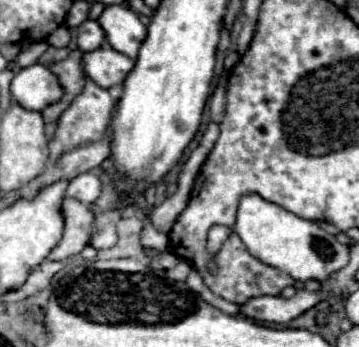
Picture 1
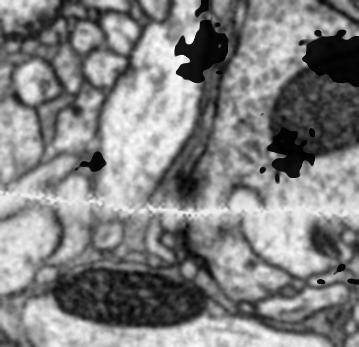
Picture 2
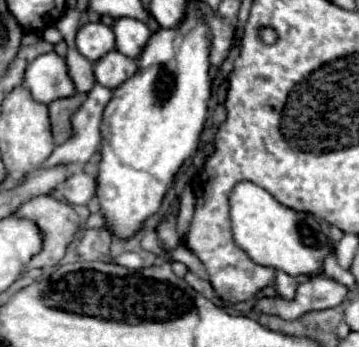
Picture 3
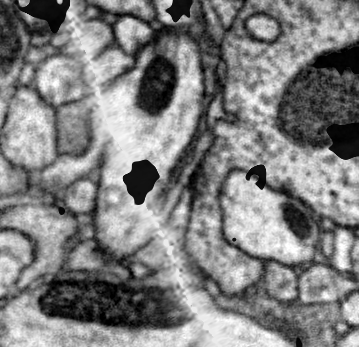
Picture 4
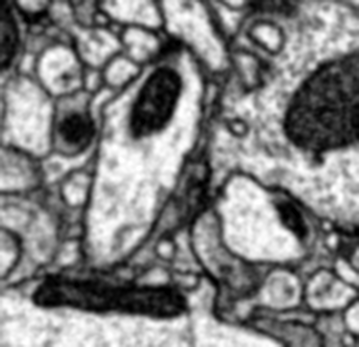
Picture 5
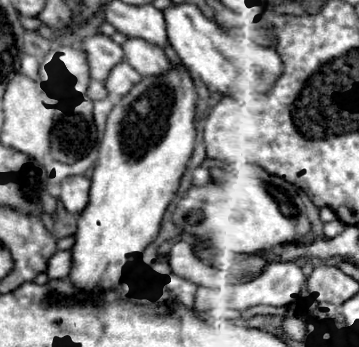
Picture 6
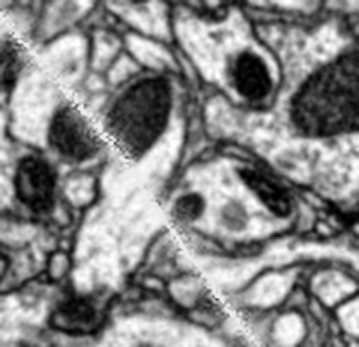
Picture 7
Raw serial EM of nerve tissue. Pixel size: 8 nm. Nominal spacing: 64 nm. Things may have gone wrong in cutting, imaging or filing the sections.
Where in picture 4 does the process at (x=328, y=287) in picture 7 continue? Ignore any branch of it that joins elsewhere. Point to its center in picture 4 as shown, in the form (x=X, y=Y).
(x=320, y=284)

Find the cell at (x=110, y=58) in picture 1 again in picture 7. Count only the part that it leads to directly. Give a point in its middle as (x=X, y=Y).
(x=124, y=67)

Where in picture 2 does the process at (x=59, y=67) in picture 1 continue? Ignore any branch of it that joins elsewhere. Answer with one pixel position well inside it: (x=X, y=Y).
(x=68, y=64)

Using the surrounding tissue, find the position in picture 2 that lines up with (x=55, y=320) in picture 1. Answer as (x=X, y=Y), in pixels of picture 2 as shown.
(x=63, y=321)

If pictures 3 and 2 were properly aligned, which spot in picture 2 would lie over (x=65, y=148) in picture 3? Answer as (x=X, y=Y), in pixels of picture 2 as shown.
(x=57, y=147)

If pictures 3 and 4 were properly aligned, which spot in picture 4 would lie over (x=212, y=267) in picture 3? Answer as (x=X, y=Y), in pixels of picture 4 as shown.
(x=208, y=261)

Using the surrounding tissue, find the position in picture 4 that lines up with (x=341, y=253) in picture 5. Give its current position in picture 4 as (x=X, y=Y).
(x=338, y=246)

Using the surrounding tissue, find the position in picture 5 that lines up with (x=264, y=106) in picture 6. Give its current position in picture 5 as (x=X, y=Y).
(x=265, y=113)

